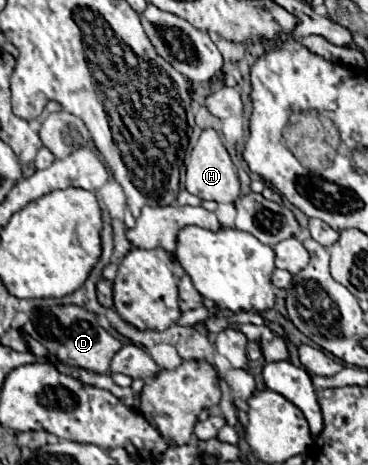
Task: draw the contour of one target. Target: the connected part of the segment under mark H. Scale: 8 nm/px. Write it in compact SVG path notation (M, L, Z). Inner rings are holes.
M208 128L200 134L198 144L194 146L190 160L186 164L186 182L184 182L186 190L194 196L198 196L200 200L214 200L220 204L228 204L234 202L240 194L240 182L238 182L238 174L236 174L236 166L230 160L228 150L224 148L220 136L216 134L216 130Z

